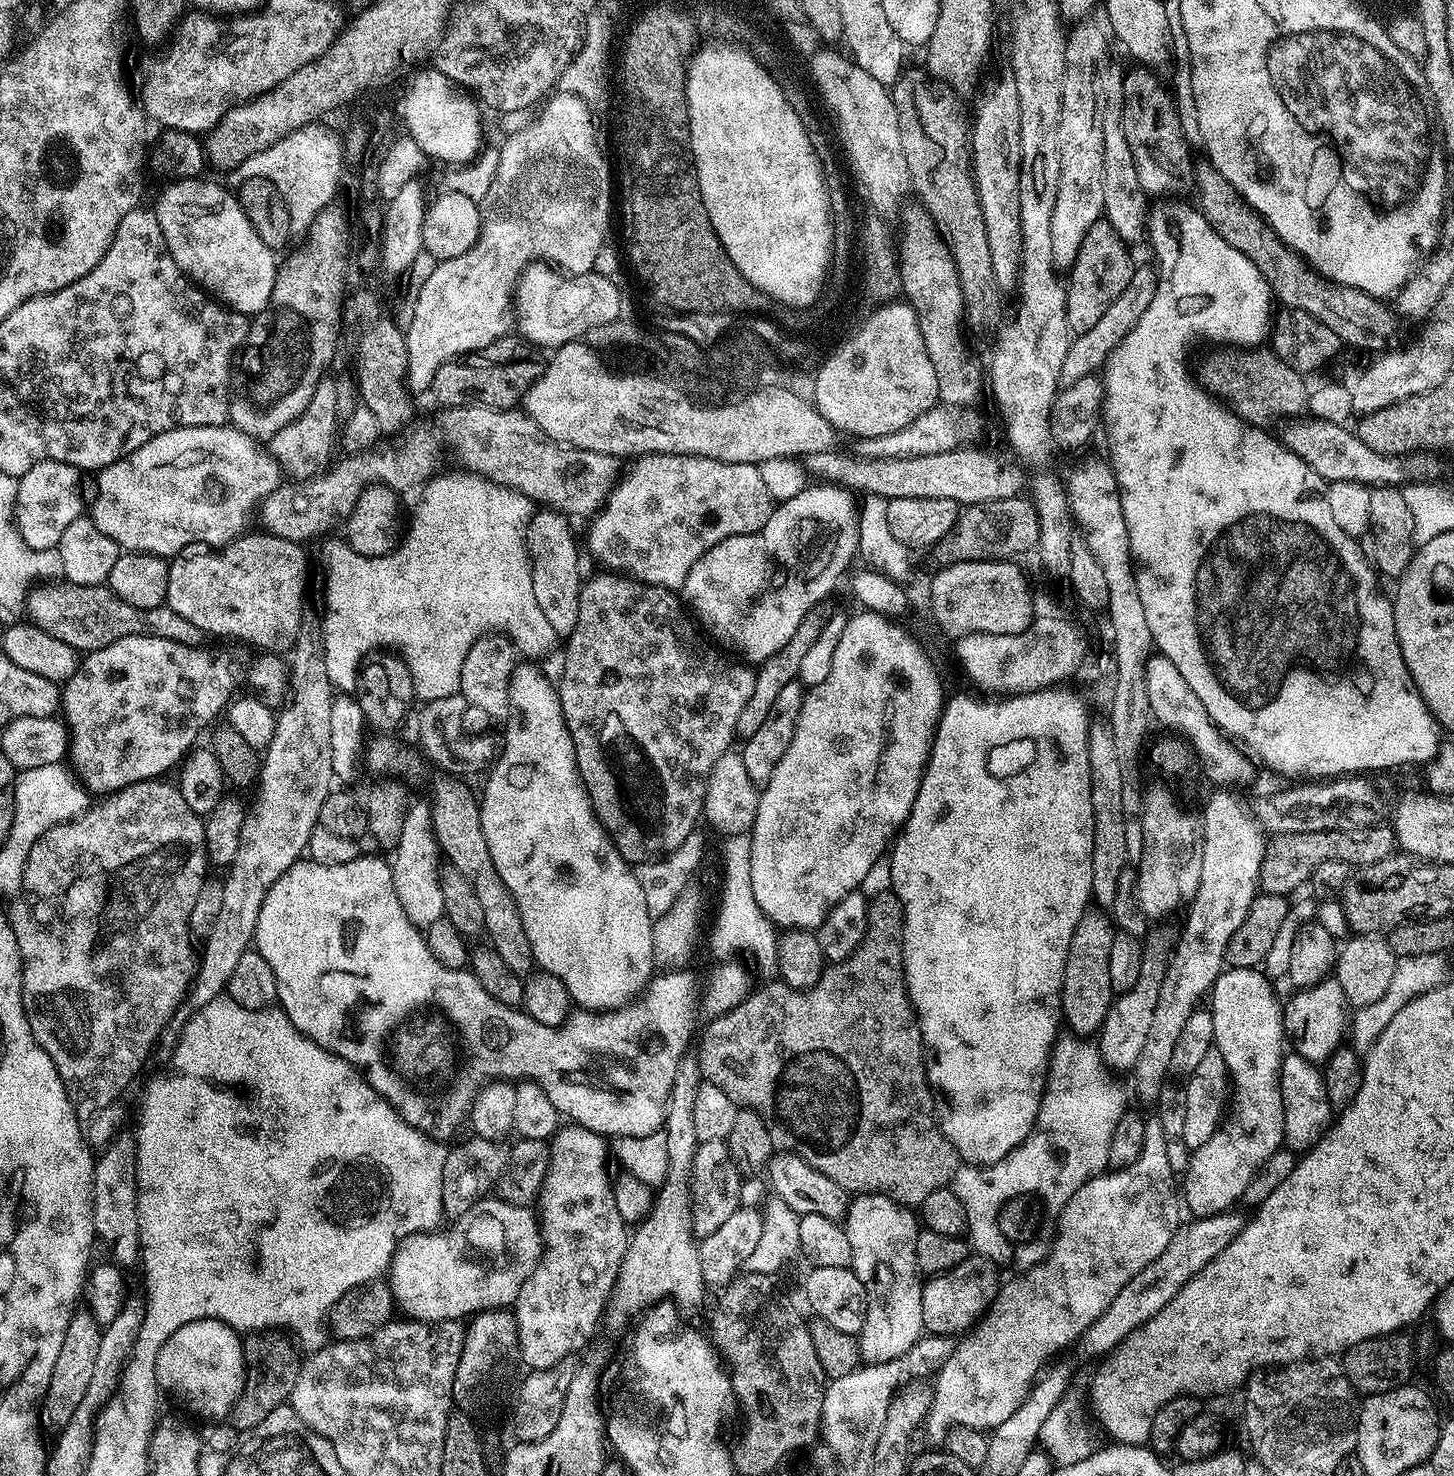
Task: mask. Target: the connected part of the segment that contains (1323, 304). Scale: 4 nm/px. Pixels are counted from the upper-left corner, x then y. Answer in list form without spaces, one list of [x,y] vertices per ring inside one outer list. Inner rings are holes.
[[[1211,162],[1203,163],[1197,163],[1194,168],[1194,193],[1200,199],[1198,211],[1223,240],[1230,242],[1234,250],[1242,250],[1242,254],[1246,254],[1246,258],[1258,266],[1262,278],[1266,278],[1268,287],[1272,289],[1273,297],[1285,308],[1314,314],[1318,322],[1330,326],[1330,330],[1338,334],[1341,345],[1369,348],[1372,354],[1383,353],[1389,347],[1388,339],[1396,332],[1397,313],[1392,313],[1384,305],[1387,303],[1383,299],[1357,288],[1347,288],[1345,284],[1335,284],[1333,280],[1325,280],[1303,256],[1278,238],[1264,217],[1240,197],[1238,190],[1234,190],[1234,186],[1222,178]]]

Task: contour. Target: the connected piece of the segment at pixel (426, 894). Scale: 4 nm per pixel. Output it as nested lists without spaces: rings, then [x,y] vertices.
[[[413,803],[405,814],[401,840],[391,853],[390,863],[394,878],[394,894],[398,894],[398,902],[406,912],[406,918],[410,918],[412,925],[421,930],[429,928],[437,918],[444,916],[436,856],[438,857],[438,845],[436,835],[432,832],[432,815],[429,807]]]

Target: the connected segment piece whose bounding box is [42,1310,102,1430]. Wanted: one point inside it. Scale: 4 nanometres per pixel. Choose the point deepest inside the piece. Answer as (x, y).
(75, 1365)

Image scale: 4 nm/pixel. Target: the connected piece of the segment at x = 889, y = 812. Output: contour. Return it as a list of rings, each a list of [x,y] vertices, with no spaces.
[[[860,610],[857,616],[849,615],[845,619],[842,638],[838,638],[838,646],[834,646],[834,662],[830,662],[830,674],[826,674],[822,682],[811,685],[805,691],[790,744],[786,746],[786,754],[780,759],[778,766],[774,766],[770,782],[759,789],[760,801],[750,833],[752,841],[749,844],[747,842],[746,851],[754,898],[761,907],[762,914],[772,921],[773,925],[785,929],[819,928],[829,908],[846,894],[857,891],[863,885],[870,866],[881,863],[883,856],[880,855],[883,852],[885,855],[889,851],[890,845],[912,813],[914,798],[918,798],[924,768],[928,765],[928,756],[932,753],[932,739],[936,736],[936,727],[940,724],[940,714],[944,711],[946,695],[944,696],[944,688],[940,685],[940,676],[936,673],[931,658],[924,653],[923,646],[896,623],[895,619],[867,610]]]

